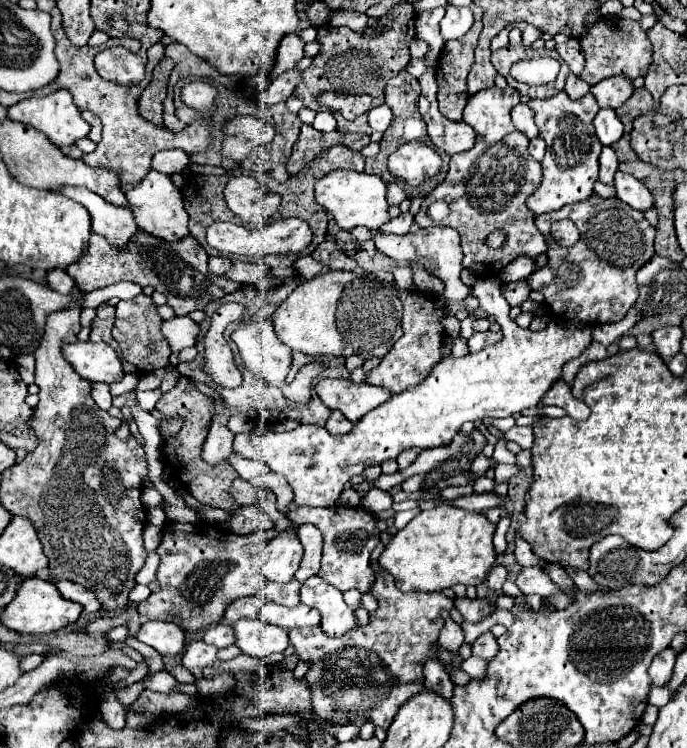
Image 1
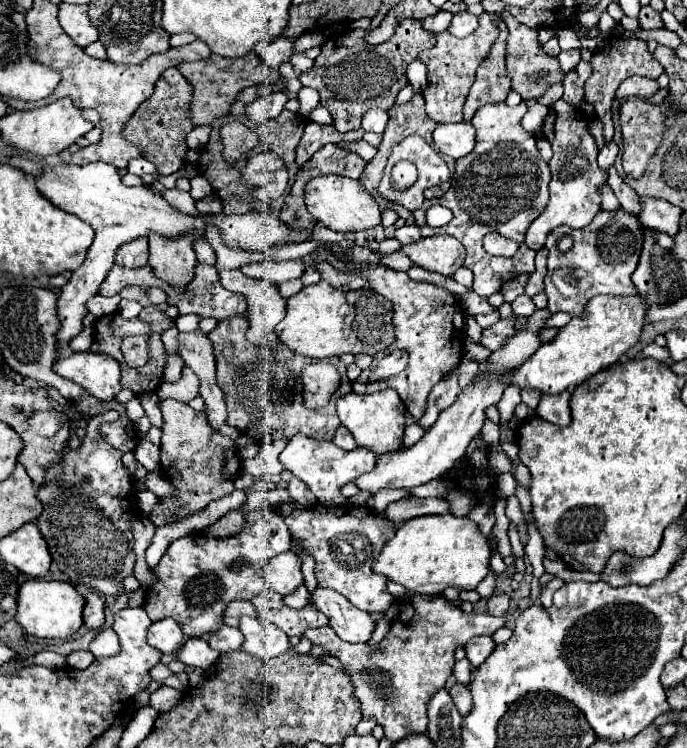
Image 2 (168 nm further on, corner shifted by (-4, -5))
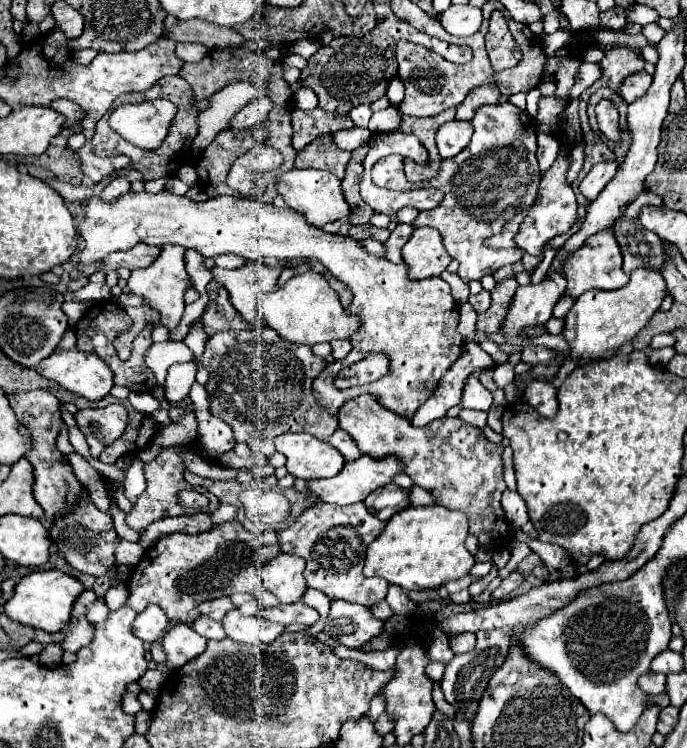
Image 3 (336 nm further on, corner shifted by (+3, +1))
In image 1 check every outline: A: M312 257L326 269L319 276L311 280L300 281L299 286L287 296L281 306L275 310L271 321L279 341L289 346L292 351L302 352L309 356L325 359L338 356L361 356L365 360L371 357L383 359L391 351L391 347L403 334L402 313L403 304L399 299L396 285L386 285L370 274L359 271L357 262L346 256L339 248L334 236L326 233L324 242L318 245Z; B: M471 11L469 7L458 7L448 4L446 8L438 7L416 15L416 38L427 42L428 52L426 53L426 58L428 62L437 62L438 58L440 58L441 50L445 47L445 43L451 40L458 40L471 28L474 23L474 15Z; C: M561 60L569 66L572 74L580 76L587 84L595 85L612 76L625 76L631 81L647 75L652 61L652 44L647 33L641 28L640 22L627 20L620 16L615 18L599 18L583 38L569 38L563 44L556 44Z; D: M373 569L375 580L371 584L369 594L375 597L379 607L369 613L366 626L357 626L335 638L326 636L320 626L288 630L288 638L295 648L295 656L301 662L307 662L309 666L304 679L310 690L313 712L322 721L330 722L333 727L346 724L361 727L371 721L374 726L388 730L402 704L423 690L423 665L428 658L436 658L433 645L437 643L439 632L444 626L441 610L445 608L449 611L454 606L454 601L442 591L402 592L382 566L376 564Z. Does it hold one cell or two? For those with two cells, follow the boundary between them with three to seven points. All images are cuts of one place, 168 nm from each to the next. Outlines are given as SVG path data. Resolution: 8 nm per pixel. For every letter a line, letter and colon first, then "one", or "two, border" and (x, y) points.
A: two, border (326, 269), (342, 270), (358, 270)
B: two, border (446, 8), (439, 22), (439, 33), (445, 42)
C: two, border (580, 41), (585, 61), (580, 75)
D: one

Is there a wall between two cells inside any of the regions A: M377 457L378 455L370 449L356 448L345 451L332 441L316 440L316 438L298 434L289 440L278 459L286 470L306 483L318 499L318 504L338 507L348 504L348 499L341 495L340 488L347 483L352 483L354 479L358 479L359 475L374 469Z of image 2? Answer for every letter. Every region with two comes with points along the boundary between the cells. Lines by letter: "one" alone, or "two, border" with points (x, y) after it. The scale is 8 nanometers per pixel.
A: one

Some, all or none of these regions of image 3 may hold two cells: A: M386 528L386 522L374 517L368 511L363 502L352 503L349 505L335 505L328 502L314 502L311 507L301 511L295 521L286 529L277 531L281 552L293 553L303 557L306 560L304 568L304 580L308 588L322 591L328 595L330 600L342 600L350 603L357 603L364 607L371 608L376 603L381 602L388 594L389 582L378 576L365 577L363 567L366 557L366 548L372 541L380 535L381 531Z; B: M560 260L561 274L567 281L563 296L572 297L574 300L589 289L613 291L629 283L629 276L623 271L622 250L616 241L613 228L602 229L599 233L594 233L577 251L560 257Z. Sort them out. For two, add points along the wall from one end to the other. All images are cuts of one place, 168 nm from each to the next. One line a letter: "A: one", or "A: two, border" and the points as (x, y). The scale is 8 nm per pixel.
A: one
B: one

